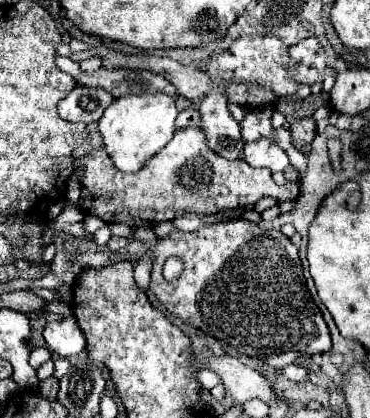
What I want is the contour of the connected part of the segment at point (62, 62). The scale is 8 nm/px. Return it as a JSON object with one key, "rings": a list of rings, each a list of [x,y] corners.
{"rings":[[[57,56],[56,63],[59,69],[73,77],[78,77],[82,72],[79,63],[72,61],[68,57]]]}

